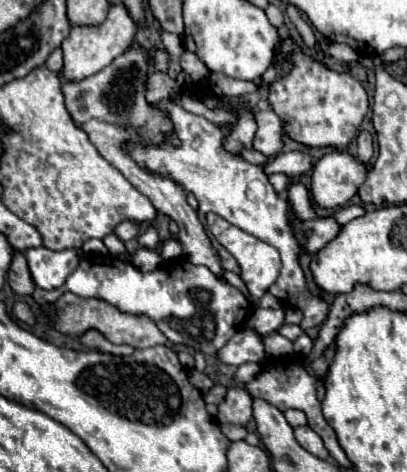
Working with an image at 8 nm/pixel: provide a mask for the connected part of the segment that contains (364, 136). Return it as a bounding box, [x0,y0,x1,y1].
[358,131,374,165]

